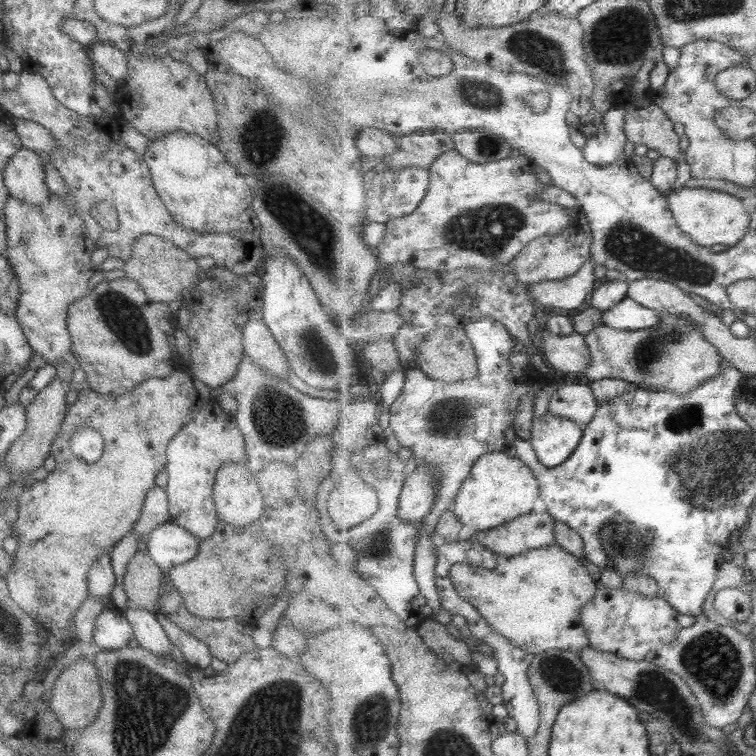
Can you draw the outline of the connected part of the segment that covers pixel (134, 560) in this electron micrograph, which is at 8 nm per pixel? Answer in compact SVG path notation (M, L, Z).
M137 550L130 557L121 580L127 596L127 608L141 608L154 613L153 605L158 604L157 593L164 576L146 552Z

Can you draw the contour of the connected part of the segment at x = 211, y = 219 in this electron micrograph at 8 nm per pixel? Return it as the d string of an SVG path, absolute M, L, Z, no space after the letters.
M175 131L149 140L143 153L158 198L171 218L181 226L216 235L232 231L253 231L250 182L225 160L213 144L195 134Z

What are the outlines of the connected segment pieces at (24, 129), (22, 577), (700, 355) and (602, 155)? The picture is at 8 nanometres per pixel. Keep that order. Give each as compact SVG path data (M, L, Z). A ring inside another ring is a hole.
M12 117L12 128L20 139L20 146L35 152L47 152L56 148L52 135L33 120Z
M176 367L165 378L143 380L121 395L100 395L93 389L77 391L73 404L61 420L61 428L51 440L50 454L56 461L55 468L43 480L33 485L25 484L17 495L17 519L11 524L11 536L17 542L14 561L3 579L9 597L20 610L34 622L44 655L63 651L63 640L70 636L69 620L88 596L87 574L89 567L103 553L109 550L130 532L139 518L147 491L155 485L157 473L164 468L166 446L189 422L195 406L207 403L211 398L209 387L198 381L185 368ZM81 427L91 427L103 437L104 447L99 460L85 464L77 460L69 448L69 437Z
M659 312L659 321L661 324L641 330L599 328L584 335L593 356L591 367L583 371L584 381L592 384L615 378L631 384L641 382L643 389L687 395L723 371L725 358L693 320L671 312Z
M617 112L605 113L604 130L601 130L601 134L587 140L584 146L584 154L588 161L600 167L622 160L623 148L628 140L624 125L625 113L623 112L623 118L615 116Z

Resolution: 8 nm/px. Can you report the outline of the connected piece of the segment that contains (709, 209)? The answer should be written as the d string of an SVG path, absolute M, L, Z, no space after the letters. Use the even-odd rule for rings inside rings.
M682 187L668 193L670 210L683 232L696 240L697 244L705 247L715 244L735 246L747 235L751 227L751 216L745 210L745 204L741 198L721 192L719 190L707 190L702 187Z

